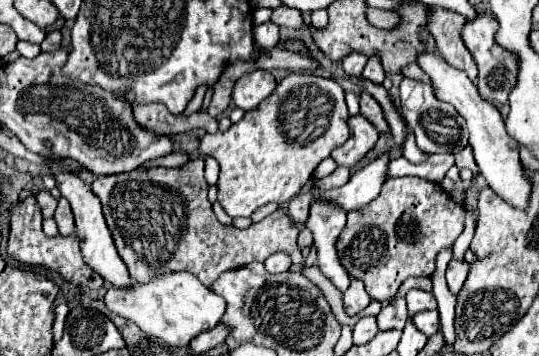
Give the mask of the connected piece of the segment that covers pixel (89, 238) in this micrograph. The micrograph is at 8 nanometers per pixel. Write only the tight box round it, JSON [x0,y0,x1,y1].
[46,159,132,289]

